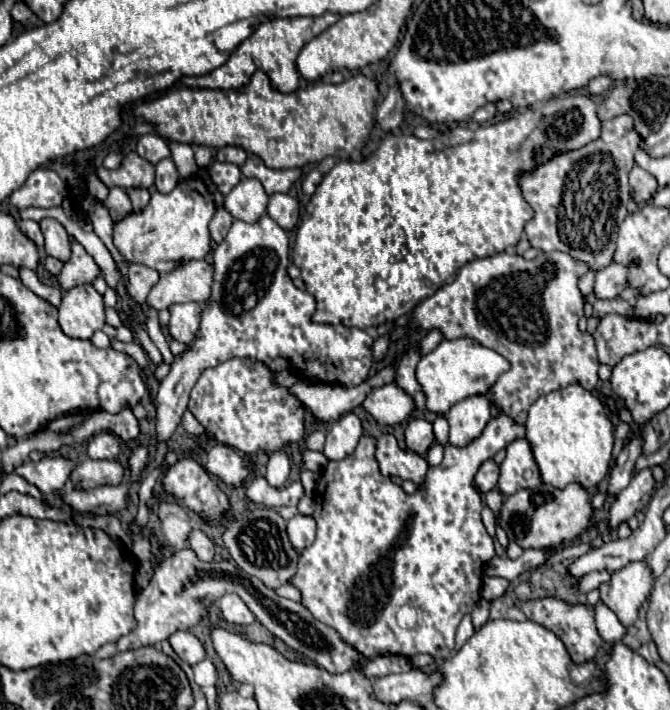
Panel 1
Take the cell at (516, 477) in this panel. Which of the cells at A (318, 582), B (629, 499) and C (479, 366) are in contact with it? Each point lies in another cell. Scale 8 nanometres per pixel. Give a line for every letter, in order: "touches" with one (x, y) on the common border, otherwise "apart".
A: touches (512, 440)
B: apart
C: apart

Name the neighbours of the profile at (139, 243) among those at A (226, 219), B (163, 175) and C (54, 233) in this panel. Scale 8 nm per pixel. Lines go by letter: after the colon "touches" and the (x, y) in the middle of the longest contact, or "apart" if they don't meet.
A: touches (210, 222)
B: touches (169, 191)
C: apart

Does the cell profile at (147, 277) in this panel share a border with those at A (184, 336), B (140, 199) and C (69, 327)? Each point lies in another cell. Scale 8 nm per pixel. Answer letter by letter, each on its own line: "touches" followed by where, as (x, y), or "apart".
A: apart
B: apart
C: apart

